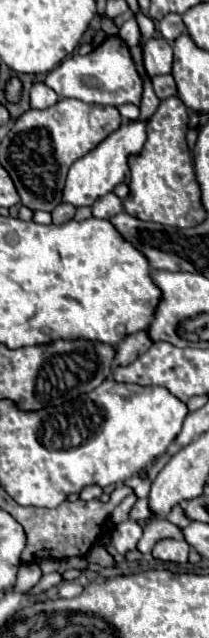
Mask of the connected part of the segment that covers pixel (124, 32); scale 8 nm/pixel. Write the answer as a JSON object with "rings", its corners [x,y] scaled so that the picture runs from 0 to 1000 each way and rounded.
{"rings":[[[627,27],[617,33],[598,33],[598,36],[589,36],[589,42],[569,45],[569,58],[579,58],[579,61],[598,61],[617,74],[646,74],[646,67],[665,67],[675,55],[665,55],[665,42],[656,42],[646,27]]]}

